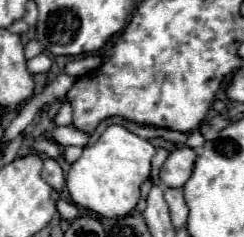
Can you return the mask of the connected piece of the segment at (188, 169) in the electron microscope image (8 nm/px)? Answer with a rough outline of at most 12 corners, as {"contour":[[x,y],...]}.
{"contour":[[175,149],[161,167],[167,187],[183,187],[193,173],[197,153]]}

